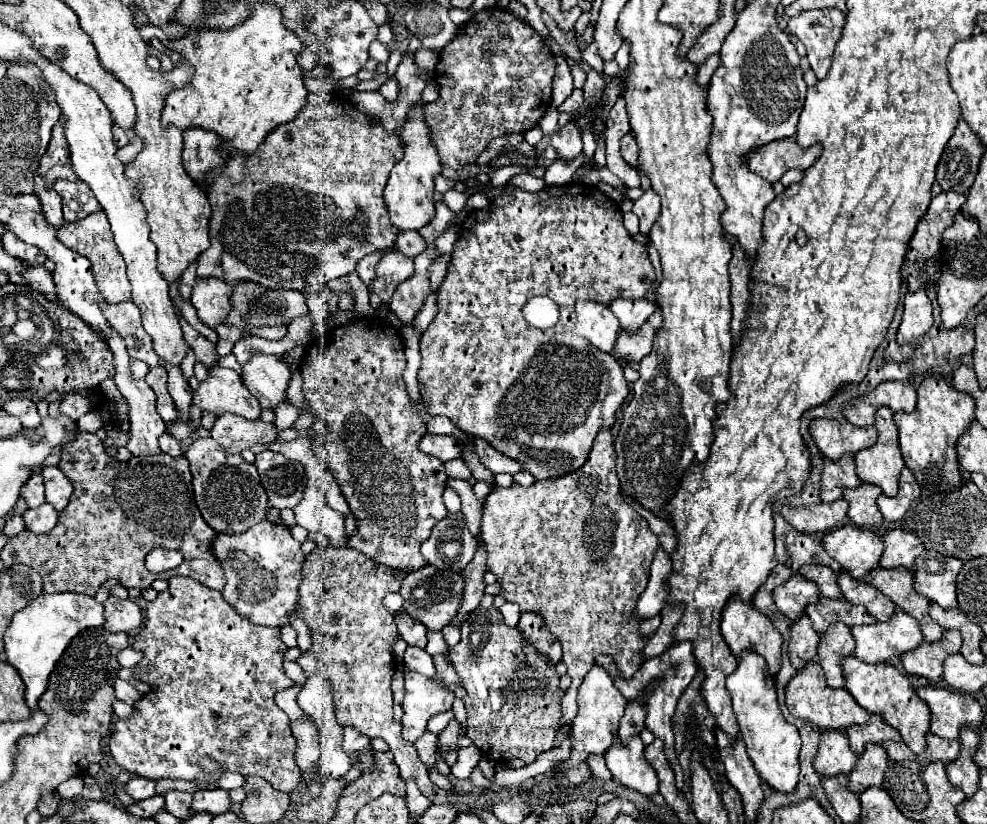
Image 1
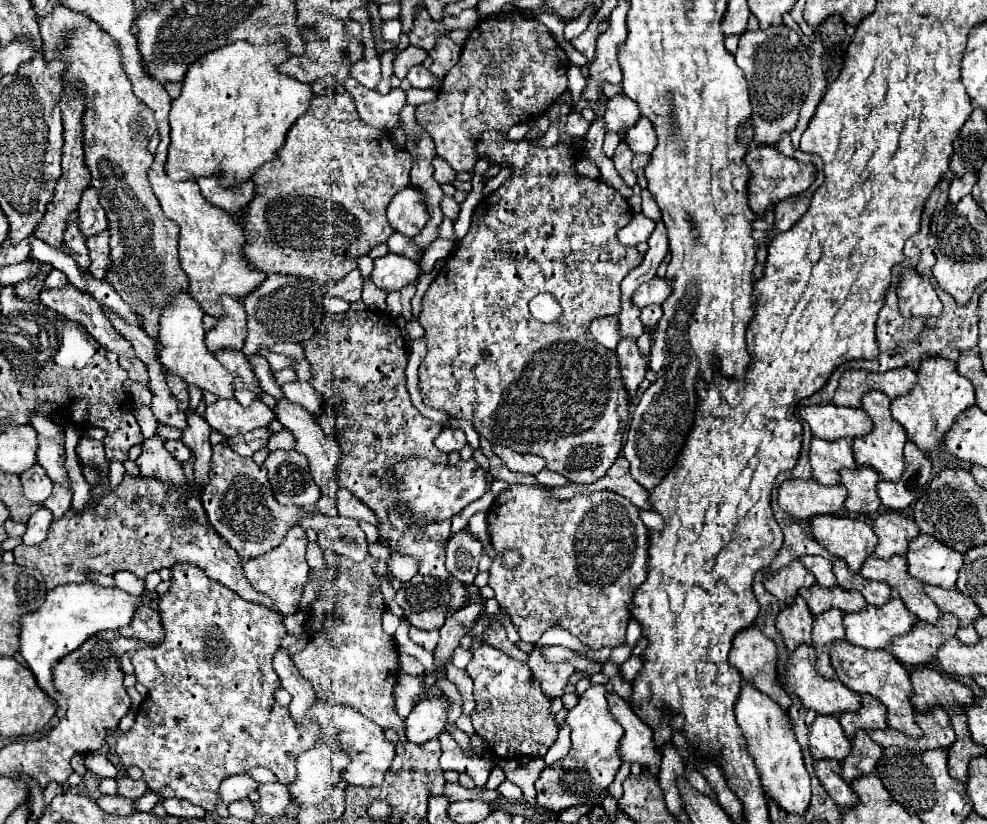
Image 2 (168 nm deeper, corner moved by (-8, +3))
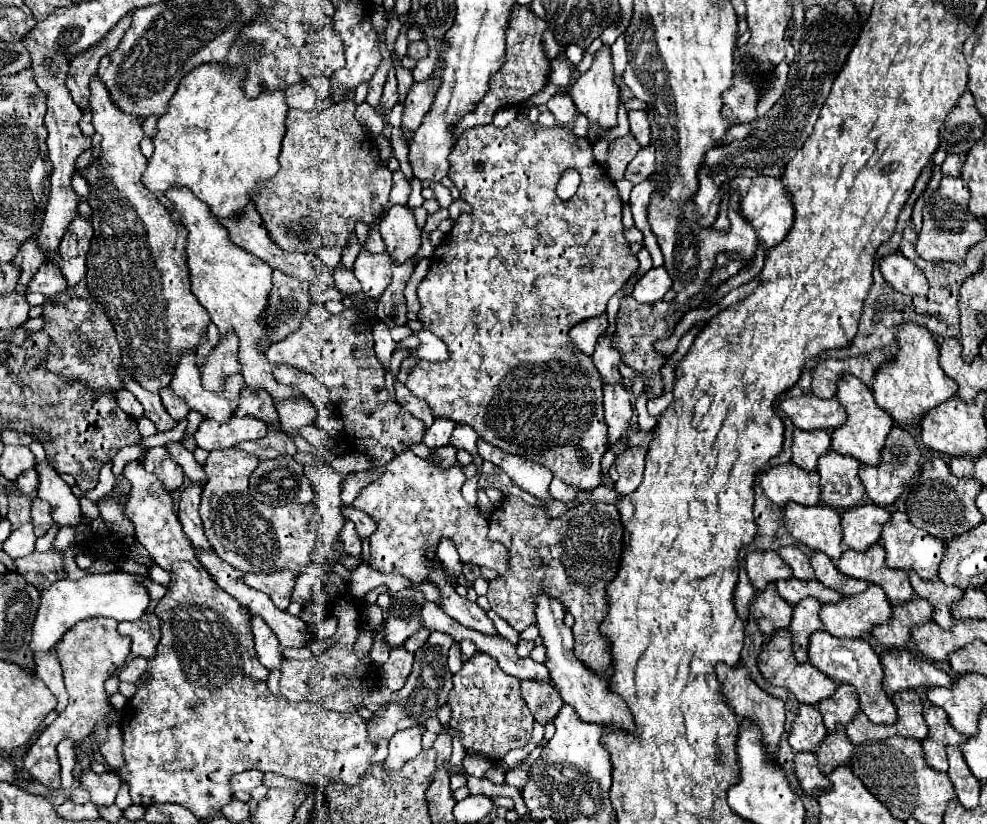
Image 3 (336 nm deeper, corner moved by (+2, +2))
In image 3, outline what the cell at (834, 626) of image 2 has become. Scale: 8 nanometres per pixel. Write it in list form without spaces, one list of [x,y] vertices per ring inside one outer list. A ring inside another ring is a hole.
[[[805,597],[797,605],[793,605],[793,617],[791,617],[789,631],[793,637],[793,655],[799,663],[807,661],[809,635],[821,629],[821,619],[817,615],[819,607],[821,603],[813,597]]]

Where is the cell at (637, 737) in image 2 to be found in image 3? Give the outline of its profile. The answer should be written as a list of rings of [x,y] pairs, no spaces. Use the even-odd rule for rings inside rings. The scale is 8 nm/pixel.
[[[537,595],[535,597],[535,617],[537,617],[537,627],[539,635],[543,637],[543,645],[547,649],[547,669],[551,671],[553,685],[557,687],[561,699],[575,709],[581,721],[589,723],[599,723],[599,725],[617,725],[621,729],[633,731],[633,719],[629,715],[629,709],[625,707],[625,701],[619,695],[609,693],[607,681],[599,675],[593,675],[579,659],[573,655],[573,633],[569,627],[565,627],[563,617],[565,617],[565,607],[559,599],[551,599],[547,595]]]

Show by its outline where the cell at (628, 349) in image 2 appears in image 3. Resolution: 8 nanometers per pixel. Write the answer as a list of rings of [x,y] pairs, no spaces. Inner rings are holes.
[[[605,385],[603,409],[605,409],[605,425],[607,425],[607,445],[613,445],[631,427],[631,417],[633,417],[631,393],[623,385]]]

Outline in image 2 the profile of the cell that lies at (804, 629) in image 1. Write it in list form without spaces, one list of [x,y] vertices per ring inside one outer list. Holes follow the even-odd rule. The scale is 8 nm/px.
[[[797,596],[791,606],[779,612],[779,618],[775,620],[775,624],[781,630],[789,652],[797,650],[801,644],[811,644],[813,614],[801,596]]]

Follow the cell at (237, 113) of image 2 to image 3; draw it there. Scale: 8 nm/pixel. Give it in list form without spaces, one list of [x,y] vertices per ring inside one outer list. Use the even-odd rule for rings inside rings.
[[[215,63],[195,67],[181,79],[169,111],[157,121],[155,153],[141,183],[169,211],[175,223],[181,223],[181,215],[165,197],[167,189],[187,187],[209,205],[215,217],[231,219],[239,217],[247,203],[253,201],[253,195],[257,195],[257,187],[279,171],[279,151],[289,109],[285,93],[261,93],[257,99],[249,99],[241,91],[243,77],[243,67],[231,71]]]

